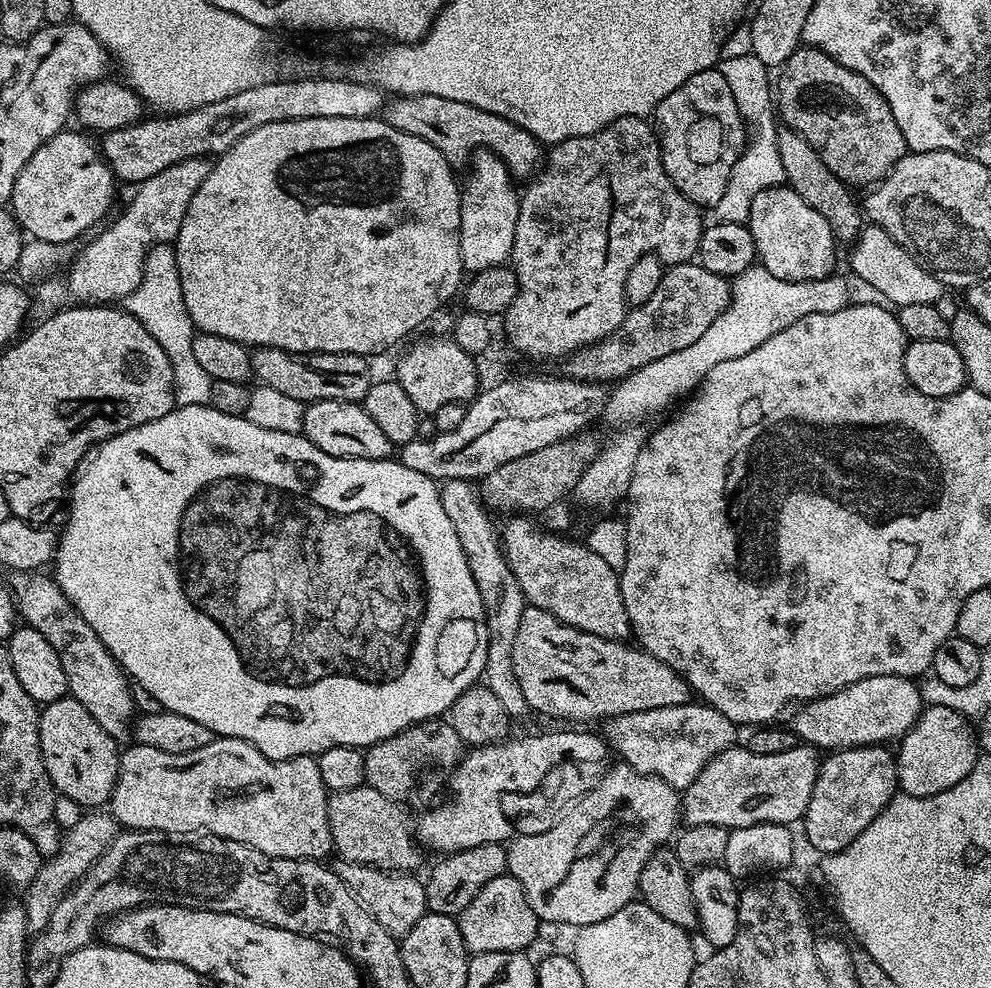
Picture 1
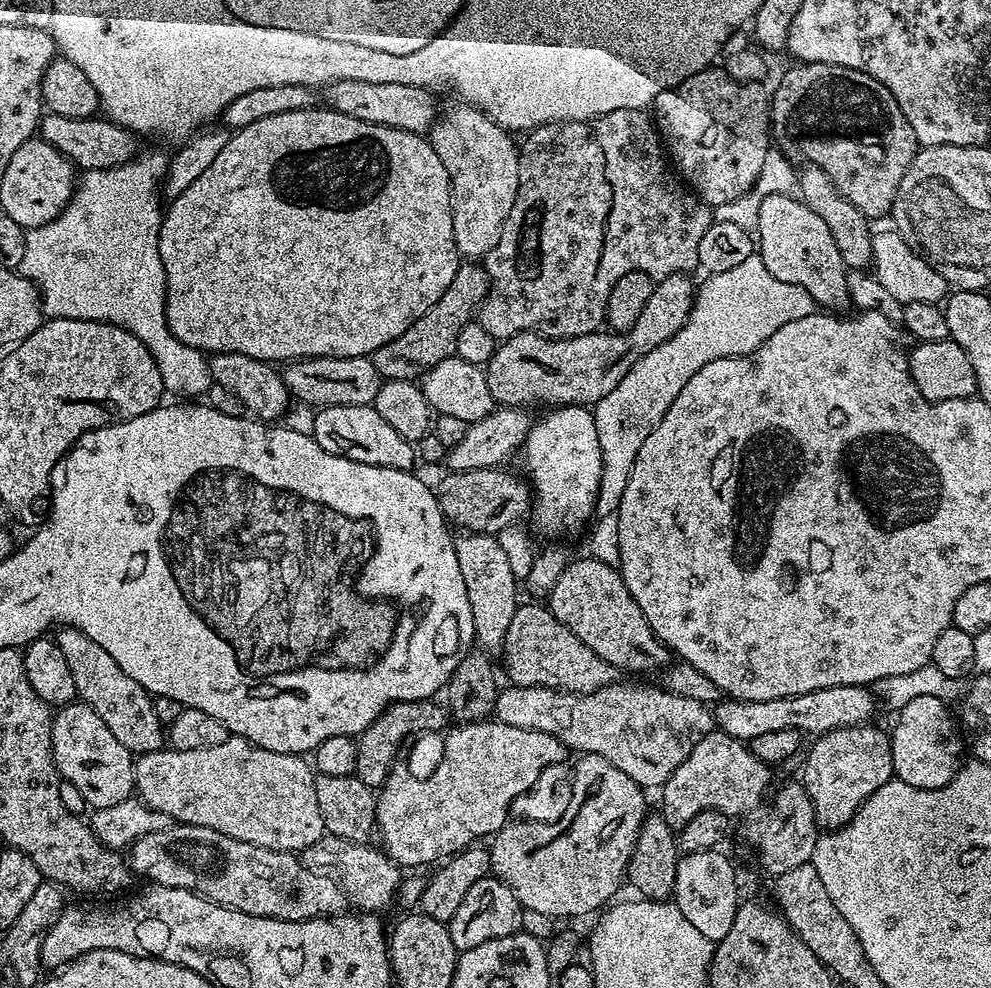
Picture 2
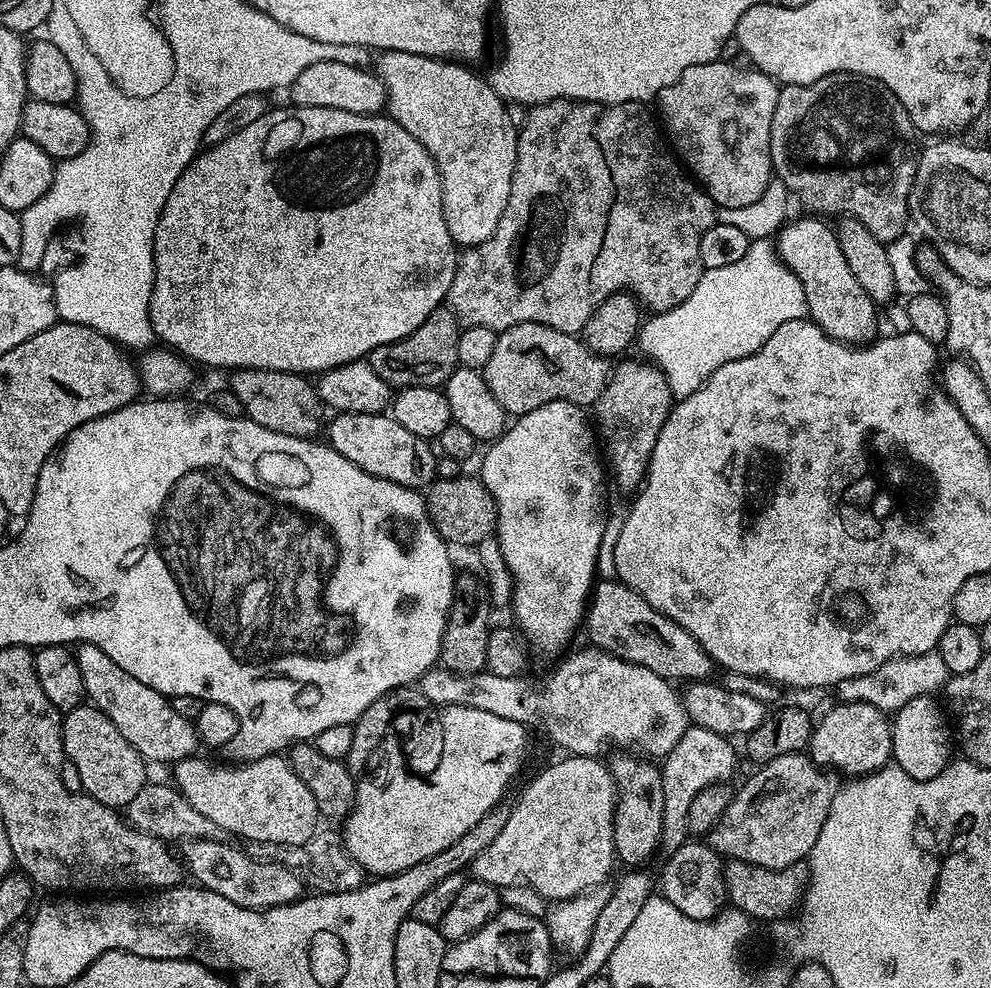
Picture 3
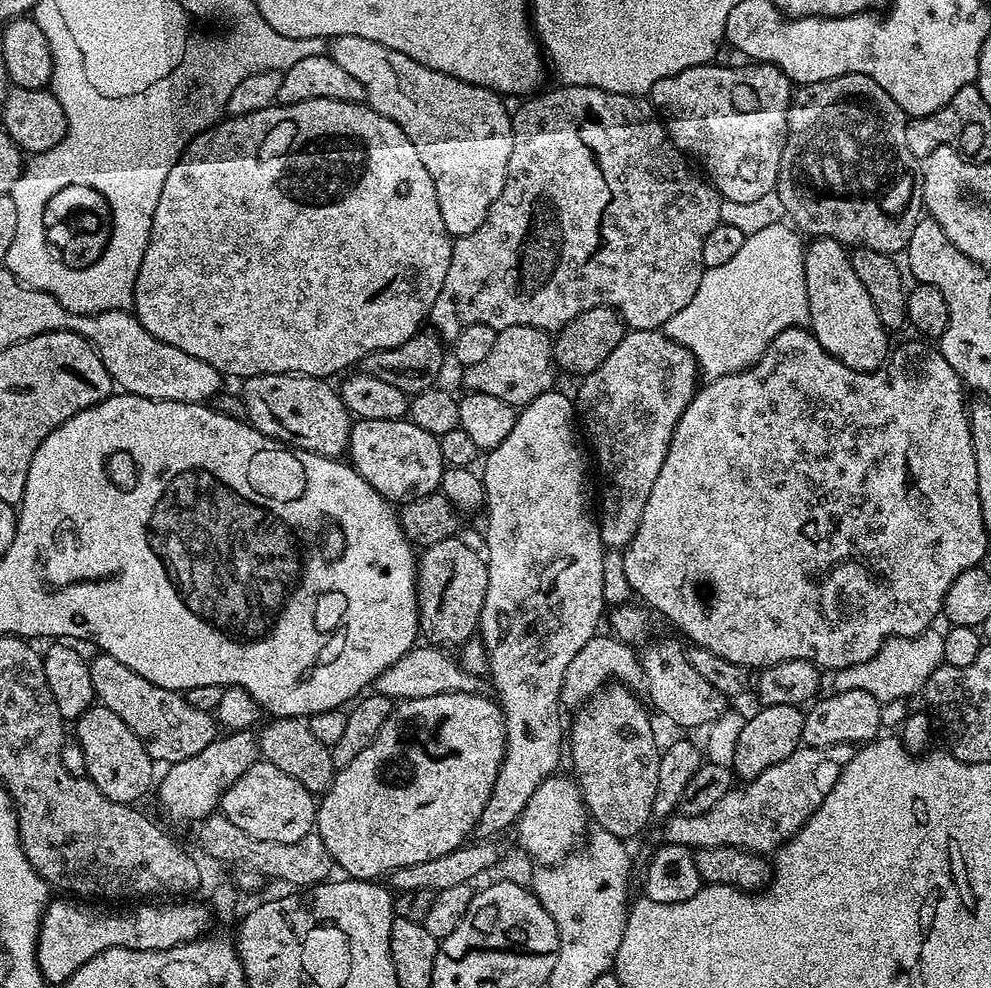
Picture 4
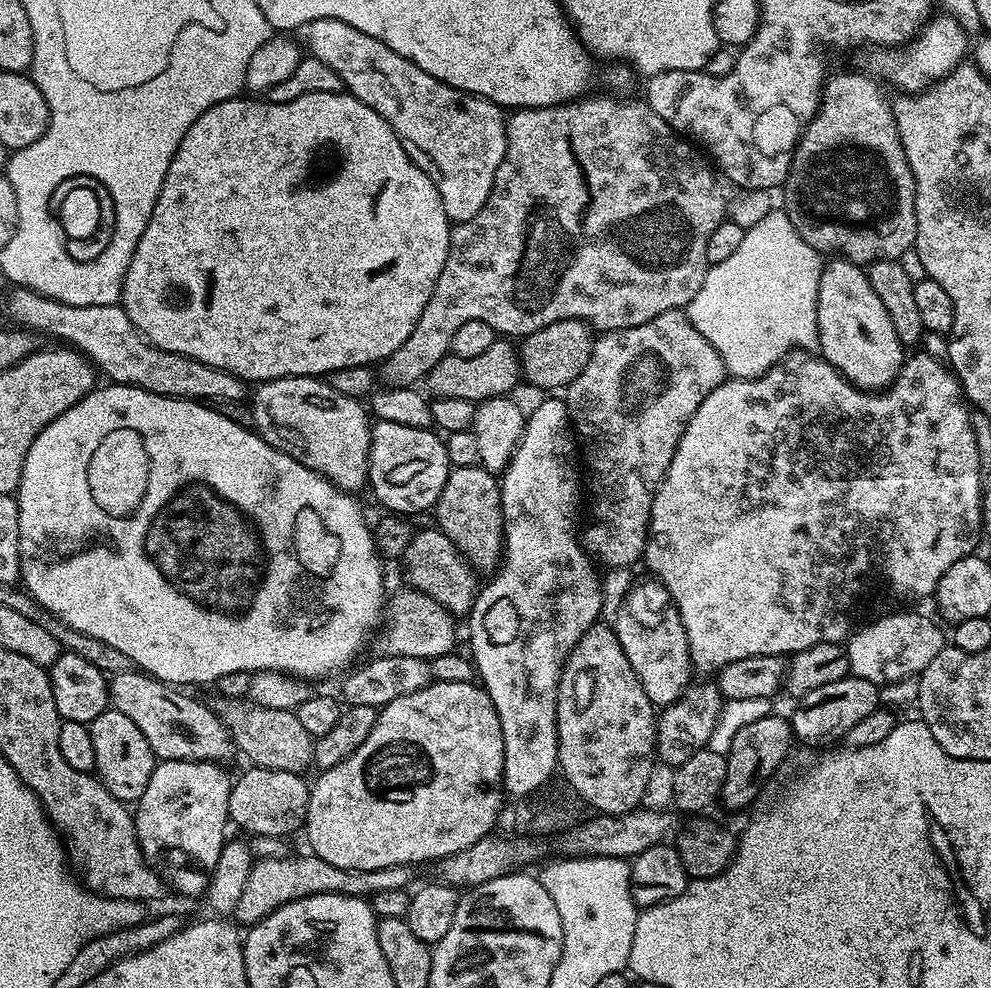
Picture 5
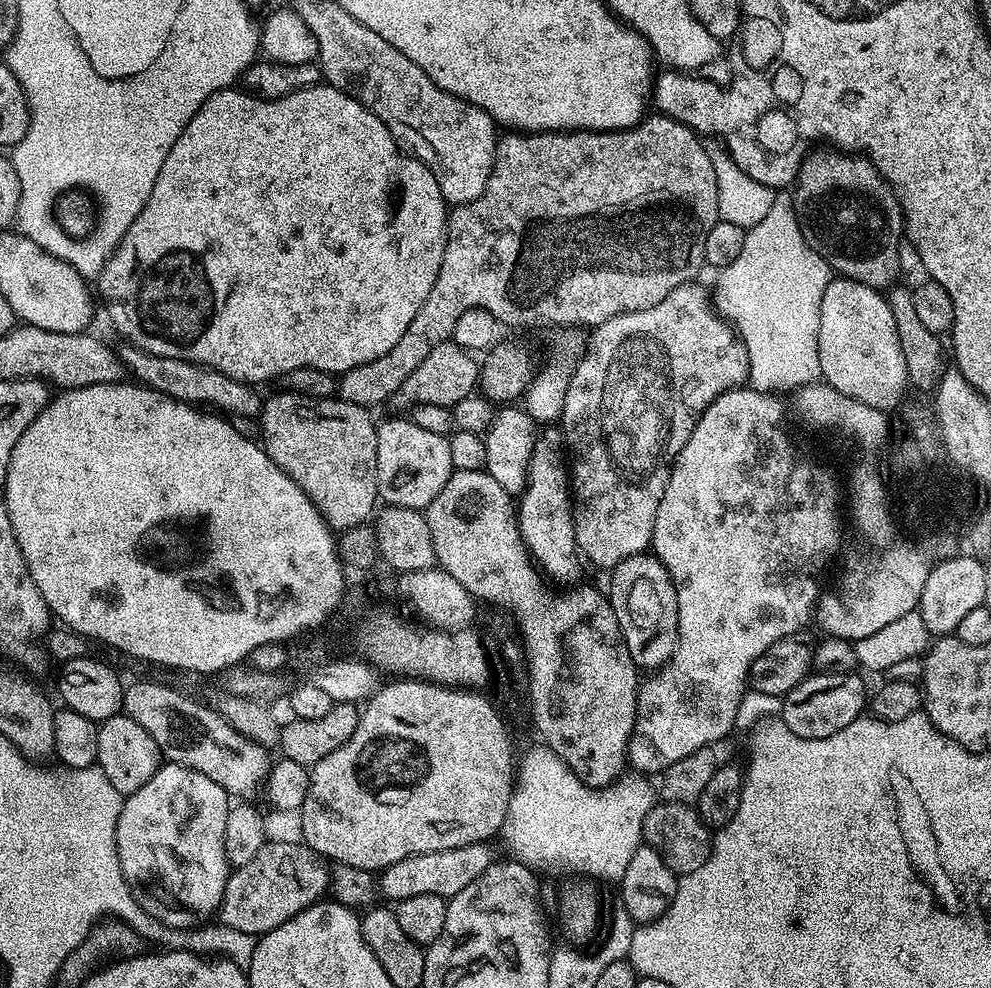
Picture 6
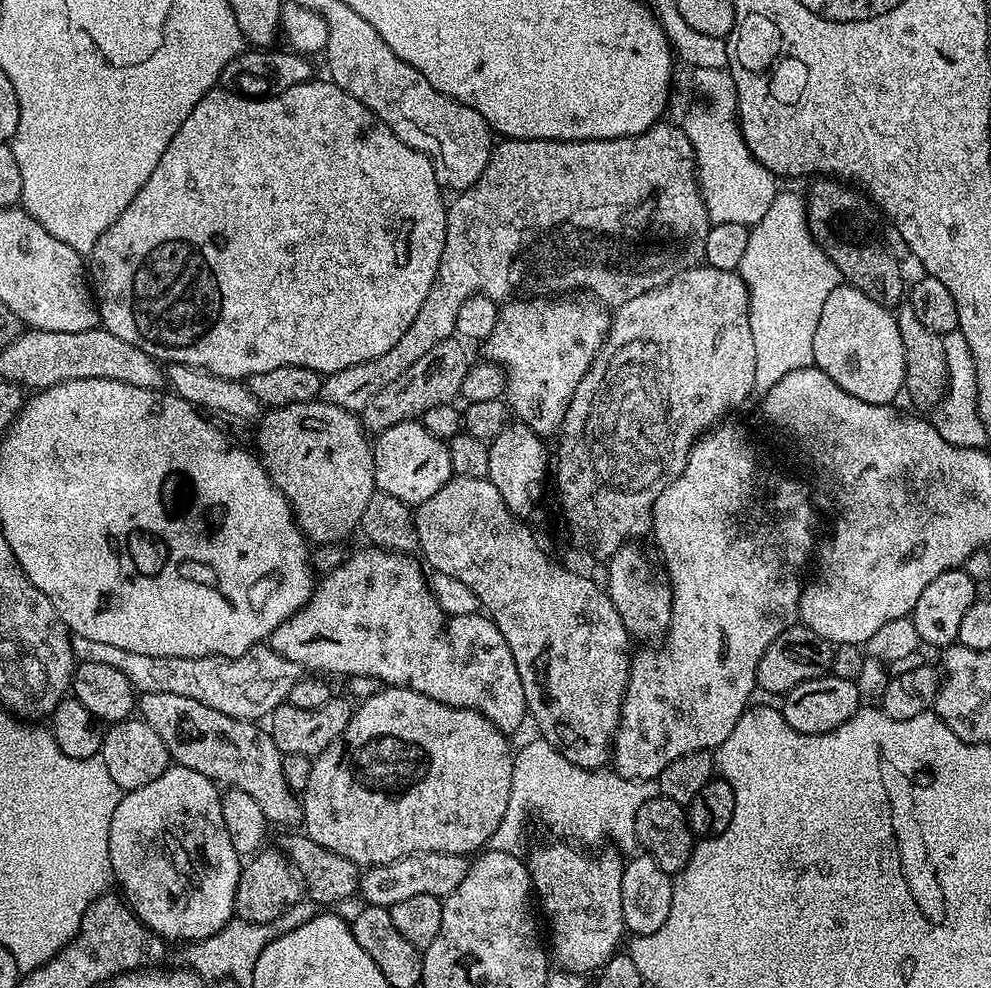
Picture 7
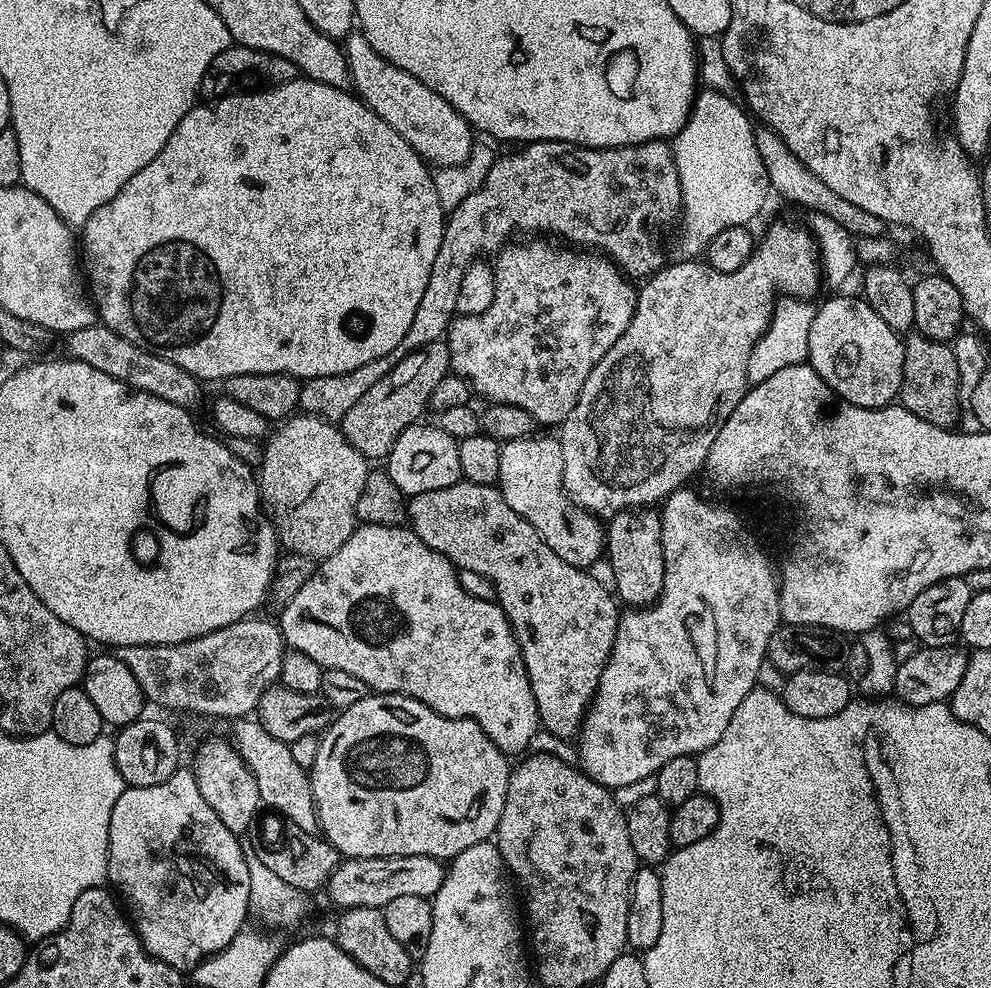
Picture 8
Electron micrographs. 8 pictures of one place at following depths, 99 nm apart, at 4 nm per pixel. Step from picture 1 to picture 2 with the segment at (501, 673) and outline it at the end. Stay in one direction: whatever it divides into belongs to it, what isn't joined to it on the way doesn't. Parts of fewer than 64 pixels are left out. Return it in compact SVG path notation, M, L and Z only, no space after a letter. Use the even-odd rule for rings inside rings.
M470 532L455 537L455 554L466 584L471 614L474 618L474 636L485 651L499 651L504 644L506 630L516 613L519 598L516 598L518 580L513 576L510 562L504 552L503 543L487 532Z

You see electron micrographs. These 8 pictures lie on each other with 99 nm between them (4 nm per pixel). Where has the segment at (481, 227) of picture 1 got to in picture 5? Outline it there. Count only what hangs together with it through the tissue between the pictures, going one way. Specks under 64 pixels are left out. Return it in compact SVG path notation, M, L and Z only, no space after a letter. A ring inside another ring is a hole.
M314 20L307 25L307 32L308 48L312 51L309 53L315 59L326 62L326 66L330 66L330 70L342 78L349 96L370 106L370 110L378 113L392 127L408 157L432 179L449 221L461 224L474 218L474 214L486 206L486 198L490 198L490 190L494 186L494 174L506 154L508 125L502 109L480 96L472 96L469 92L460 93L457 88L438 82L438 78L426 74L426 70L417 64L390 50L386 42L370 38L370 34L362 34L362 30L354 30L354 26L341 20Z

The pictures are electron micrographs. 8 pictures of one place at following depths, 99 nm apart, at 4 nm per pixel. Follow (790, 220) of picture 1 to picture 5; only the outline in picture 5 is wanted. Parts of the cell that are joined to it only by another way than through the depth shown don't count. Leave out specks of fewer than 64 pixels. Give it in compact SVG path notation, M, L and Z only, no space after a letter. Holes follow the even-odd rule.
M832 258L823 265L818 286L817 330L820 332L819 355L835 366L856 388L886 388L904 365L906 348L900 343L898 334L894 334L894 322L890 322L890 314L886 314L886 306L882 306L878 294L874 294L867 271L850 260Z

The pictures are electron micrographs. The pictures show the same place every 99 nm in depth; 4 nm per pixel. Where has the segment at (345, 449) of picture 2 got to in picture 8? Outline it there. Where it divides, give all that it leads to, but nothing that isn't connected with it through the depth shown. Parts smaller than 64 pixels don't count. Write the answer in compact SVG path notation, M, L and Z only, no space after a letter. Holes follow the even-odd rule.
M435 423L411 424L394 442L386 457L386 471L398 490L405 497L414 498L426 494L426 490L442 490L451 484L460 483L460 462L458 460L458 442L446 434ZM388 464L388 465L387 465Z

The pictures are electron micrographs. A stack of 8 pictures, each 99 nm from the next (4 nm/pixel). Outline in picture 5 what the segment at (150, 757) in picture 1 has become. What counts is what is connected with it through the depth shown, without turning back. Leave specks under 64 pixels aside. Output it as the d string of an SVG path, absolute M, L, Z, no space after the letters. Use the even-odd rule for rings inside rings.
M269 768L247 769L239 777L235 777L228 803L228 814L233 825L236 824L257 836L291 837L291 832L299 833L304 826L308 809L309 785L304 784L305 777L286 770L270 770Z

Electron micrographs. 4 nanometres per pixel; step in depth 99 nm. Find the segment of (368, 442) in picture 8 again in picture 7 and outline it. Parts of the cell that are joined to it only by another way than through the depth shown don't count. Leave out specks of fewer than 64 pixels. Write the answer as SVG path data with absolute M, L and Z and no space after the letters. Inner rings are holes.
M459 339L443 340L429 350L423 358L418 358L402 378L394 378L390 386L378 390L374 398L366 405L362 413L362 423L369 433L379 434L390 426L403 420L423 417L430 406L442 406L453 403L459 397L462 378L466 378L470 367L470 359L464 353L465 345Z

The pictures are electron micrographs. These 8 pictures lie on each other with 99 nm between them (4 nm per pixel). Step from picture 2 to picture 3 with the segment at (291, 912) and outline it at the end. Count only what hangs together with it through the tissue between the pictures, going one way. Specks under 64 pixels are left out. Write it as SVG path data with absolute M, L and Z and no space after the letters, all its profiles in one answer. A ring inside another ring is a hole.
M223 839L215 840L185 840L182 848L182 863L189 877L193 876L195 883L202 888L214 890L214 894L222 894L222 898L230 898L243 908L273 908L300 899L305 895L306 886L295 872L291 872L284 864L251 856L243 847L235 848L232 844L223 844Z

